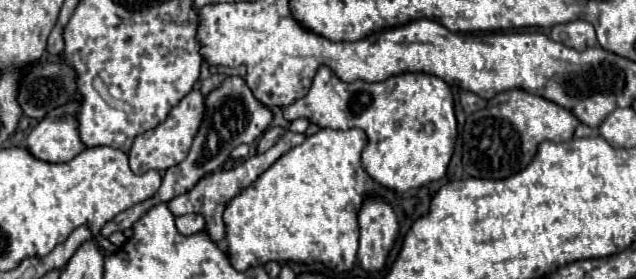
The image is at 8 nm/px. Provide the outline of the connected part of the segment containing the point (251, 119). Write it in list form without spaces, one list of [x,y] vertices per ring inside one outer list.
[[[241,76],[225,78],[221,82],[221,86],[213,88],[205,96],[205,116],[203,116],[203,122],[201,122],[195,138],[193,138],[193,144],[191,144],[187,158],[183,162],[179,162],[177,166],[171,166],[169,170],[165,170],[161,188],[153,198],[149,198],[137,206],[131,206],[129,210],[121,212],[117,218],[109,220],[101,228],[101,234],[111,236],[117,230],[127,230],[133,226],[133,222],[137,222],[137,218],[141,218],[141,214],[145,214],[149,208],[157,206],[157,202],[169,202],[171,198],[183,194],[185,190],[191,190],[205,174],[219,170],[227,162],[227,158],[235,146],[253,144],[267,130],[267,126],[271,122],[273,122],[273,112],[253,96],[253,92],[249,90],[247,82]]]

